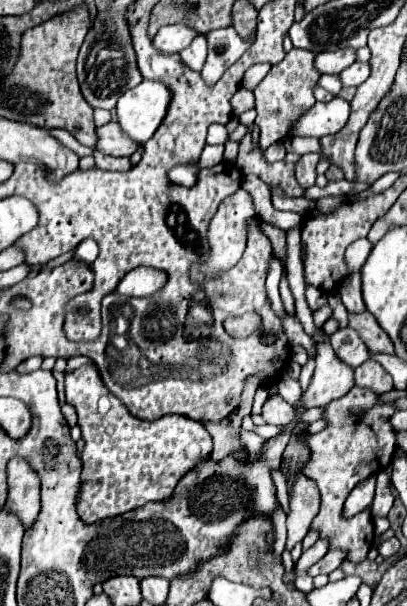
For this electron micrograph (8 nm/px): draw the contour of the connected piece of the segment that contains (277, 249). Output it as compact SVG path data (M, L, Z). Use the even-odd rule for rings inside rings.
M259 219L260 229L270 239L273 244L273 252L281 260L283 269L286 269L286 231Z

